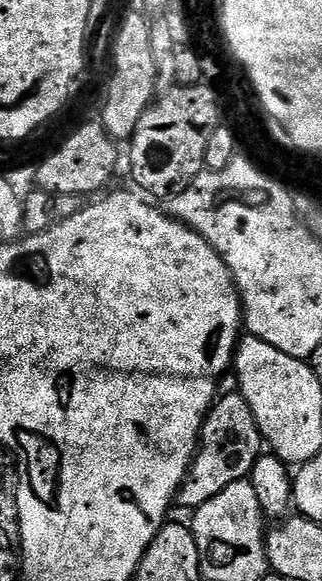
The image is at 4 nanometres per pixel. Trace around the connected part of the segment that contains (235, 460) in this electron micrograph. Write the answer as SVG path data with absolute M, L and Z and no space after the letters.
M222 392L201 424L201 438L197 441L197 454L193 465L177 492L175 501L188 511L194 511L209 499L214 499L231 483L246 479L252 474L255 463L263 456L263 438L255 423L251 403L241 392Z

